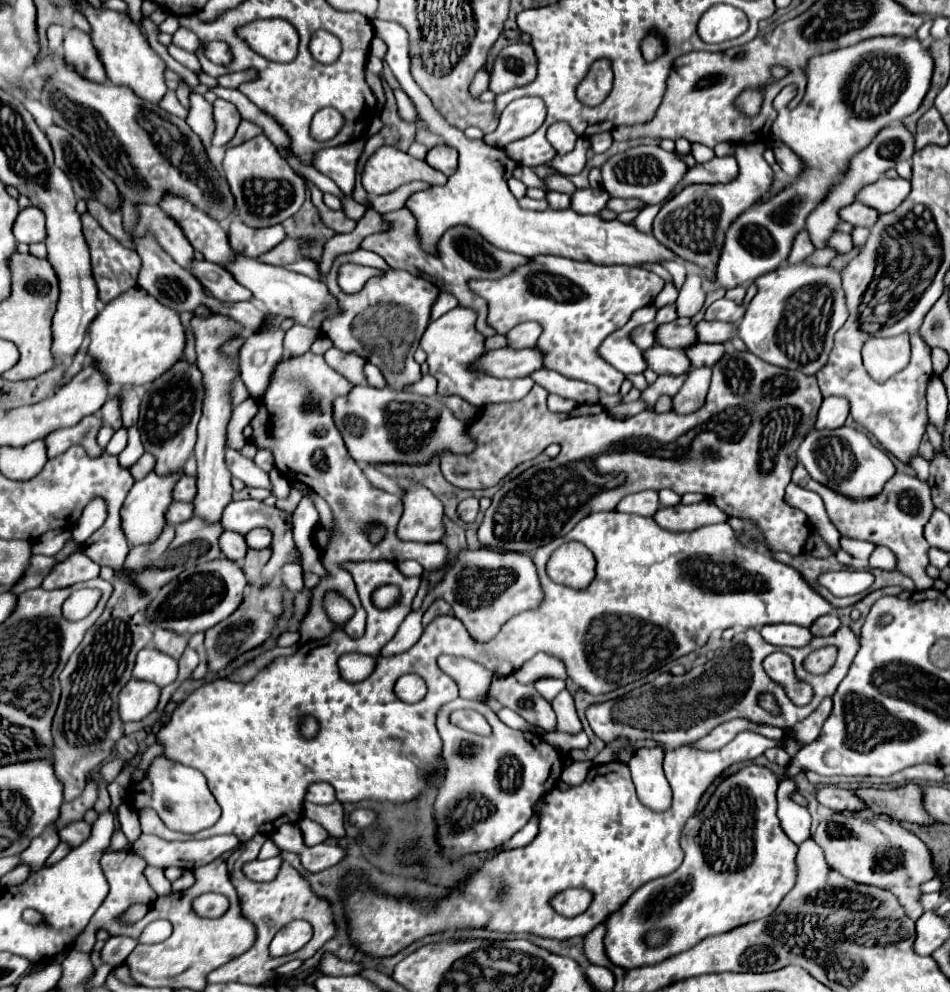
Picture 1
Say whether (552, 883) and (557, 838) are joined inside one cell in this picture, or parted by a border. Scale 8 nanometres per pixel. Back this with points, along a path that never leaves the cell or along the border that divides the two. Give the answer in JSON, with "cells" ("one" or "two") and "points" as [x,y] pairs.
{"cells":"one","points":[[555,880],[552,869]]}

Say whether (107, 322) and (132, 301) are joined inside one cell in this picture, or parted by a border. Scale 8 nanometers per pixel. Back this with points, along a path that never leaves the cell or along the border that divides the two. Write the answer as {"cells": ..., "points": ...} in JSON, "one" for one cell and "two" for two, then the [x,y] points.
{"cells":"one","points":[[120,313]]}

